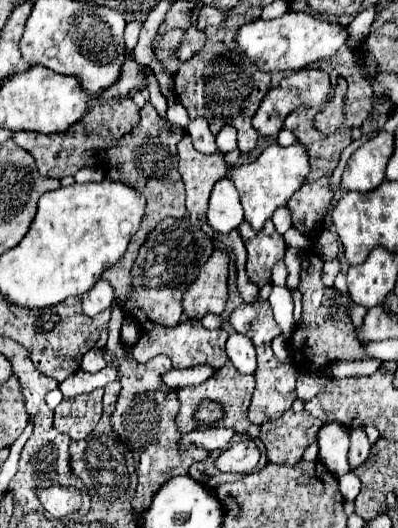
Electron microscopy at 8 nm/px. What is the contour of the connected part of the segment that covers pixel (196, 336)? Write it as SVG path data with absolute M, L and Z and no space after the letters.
M187 319L175 327L159 327L157 325L151 331L143 331L137 345L133 345L133 355L139 363L145 363L147 359L151 359L155 355L167 355L173 361L175 369L187 369L187 367L201 365L201 363L207 363L207 365L219 369L227 361L227 355L225 355L227 337L229 337L229 333L225 329L209 331L201 325L201 321Z

